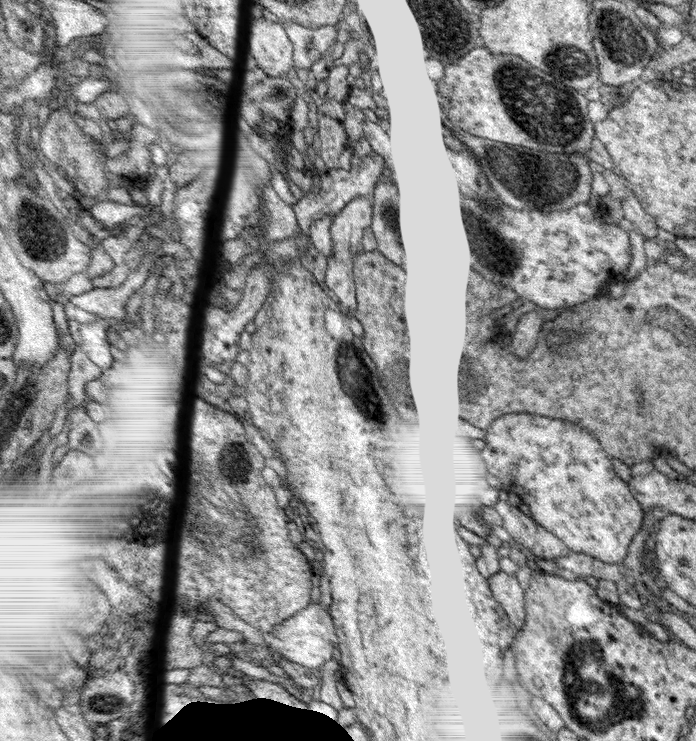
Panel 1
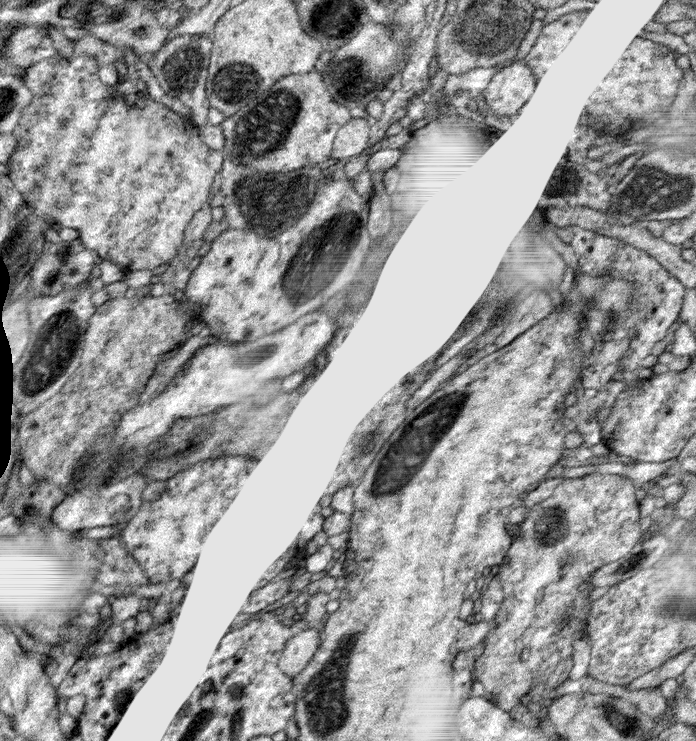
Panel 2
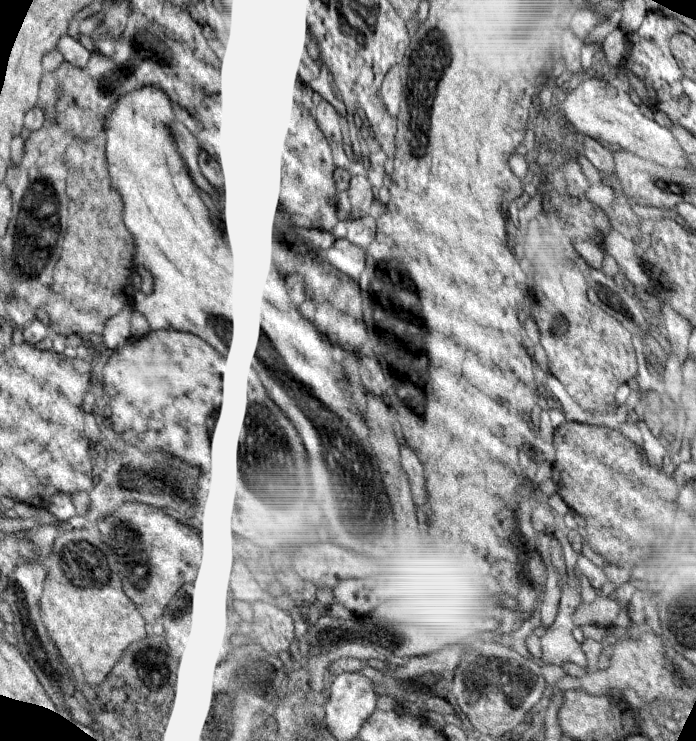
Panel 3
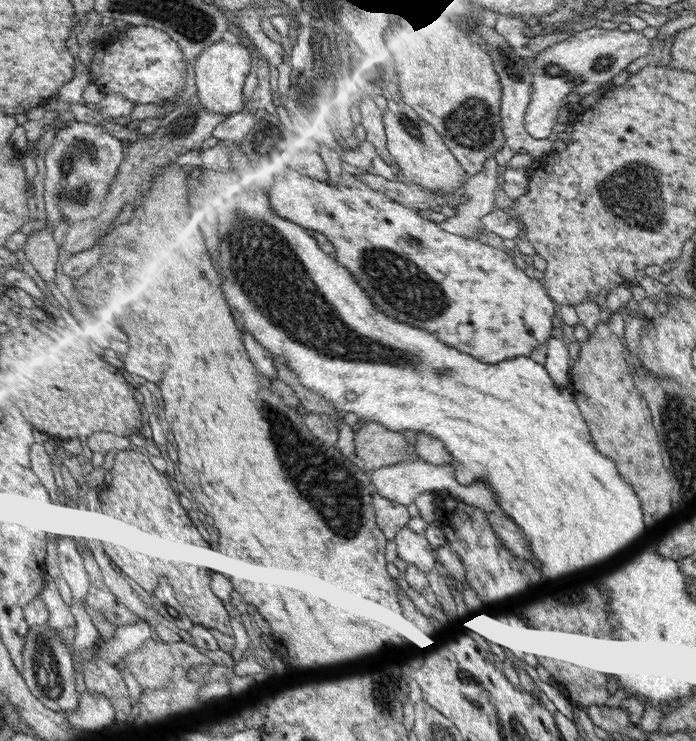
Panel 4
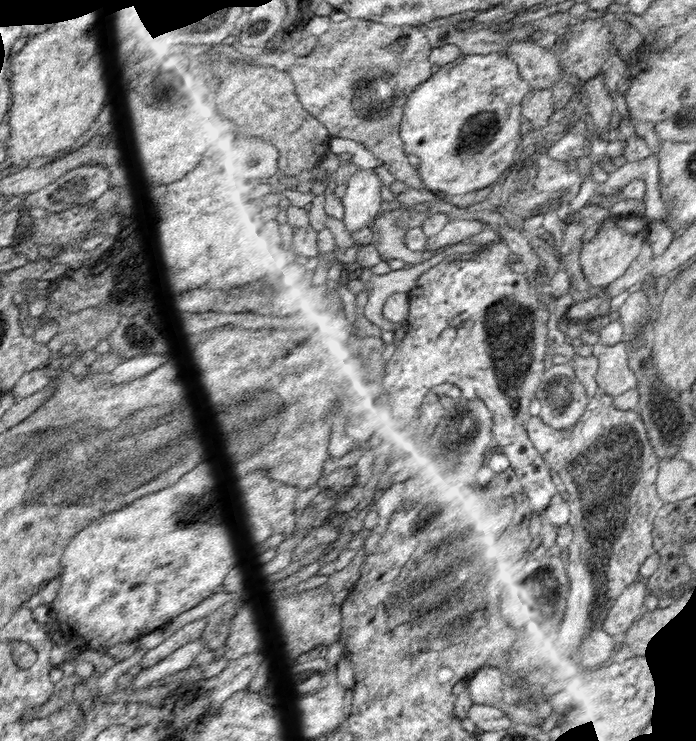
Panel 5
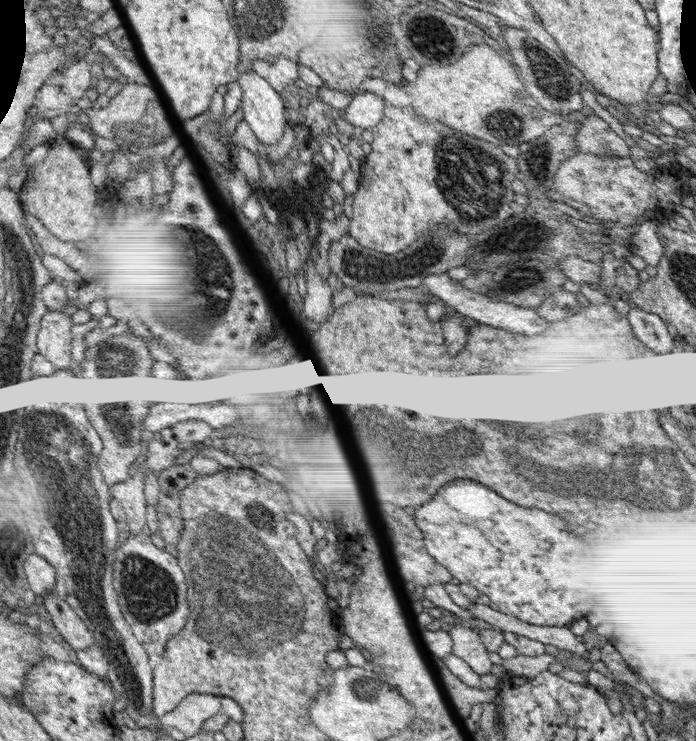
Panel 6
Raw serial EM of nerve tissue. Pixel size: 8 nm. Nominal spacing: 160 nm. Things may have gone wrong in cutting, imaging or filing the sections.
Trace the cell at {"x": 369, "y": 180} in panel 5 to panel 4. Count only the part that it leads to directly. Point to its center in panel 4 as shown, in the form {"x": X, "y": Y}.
{"x": 222, "y": 71}

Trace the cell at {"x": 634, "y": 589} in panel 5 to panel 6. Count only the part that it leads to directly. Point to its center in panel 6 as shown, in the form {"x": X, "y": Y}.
{"x": 68, "y": 624}

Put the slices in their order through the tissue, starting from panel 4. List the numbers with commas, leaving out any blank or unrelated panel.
4, 3, 2, 1, 6, 5

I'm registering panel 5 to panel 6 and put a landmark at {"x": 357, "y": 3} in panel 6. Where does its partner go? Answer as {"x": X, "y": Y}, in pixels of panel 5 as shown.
{"x": 267, "y": 62}

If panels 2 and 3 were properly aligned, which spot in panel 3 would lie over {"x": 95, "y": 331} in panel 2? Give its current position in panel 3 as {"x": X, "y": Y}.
{"x": 49, "y": 269}

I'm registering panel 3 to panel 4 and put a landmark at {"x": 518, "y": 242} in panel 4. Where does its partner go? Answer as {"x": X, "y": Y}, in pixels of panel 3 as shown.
{"x": 106, "y": 451}

